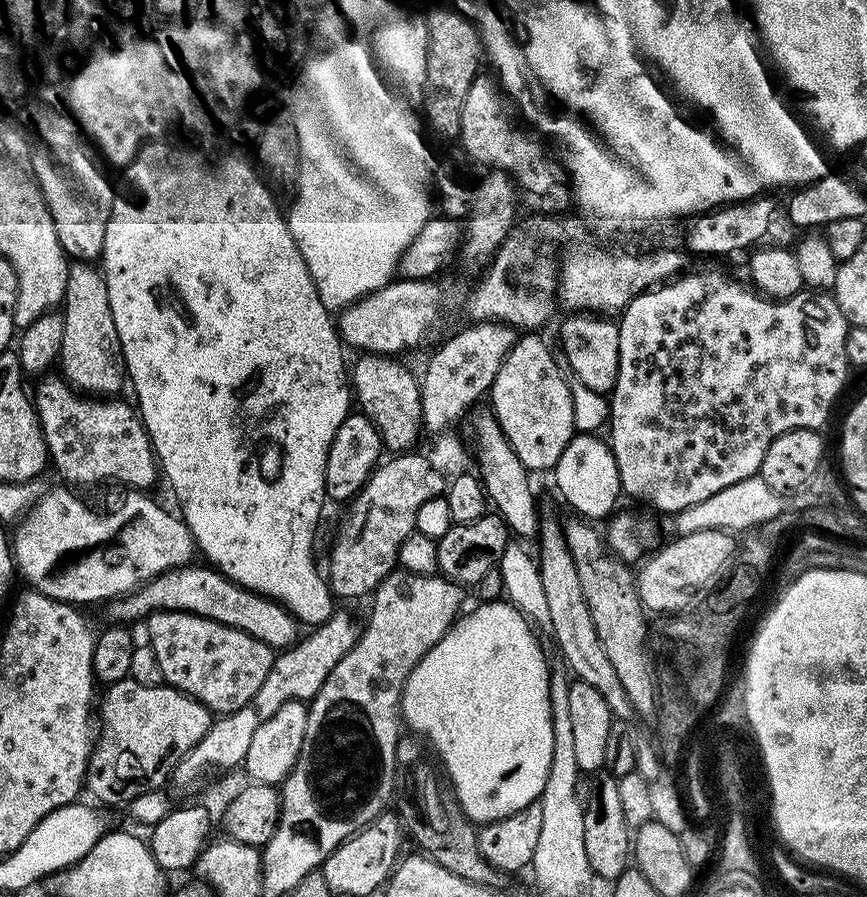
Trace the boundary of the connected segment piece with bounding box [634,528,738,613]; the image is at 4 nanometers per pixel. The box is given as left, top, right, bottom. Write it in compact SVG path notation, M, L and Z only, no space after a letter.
M722 528L702 529L677 535L676 540L670 541L665 548L658 549L652 557L649 555L639 565L641 568L635 569L636 593L640 596L640 603L649 613L672 612L675 608L682 607L687 602L692 588L706 583L727 560L729 563L733 559L738 544L731 538L733 537Z

